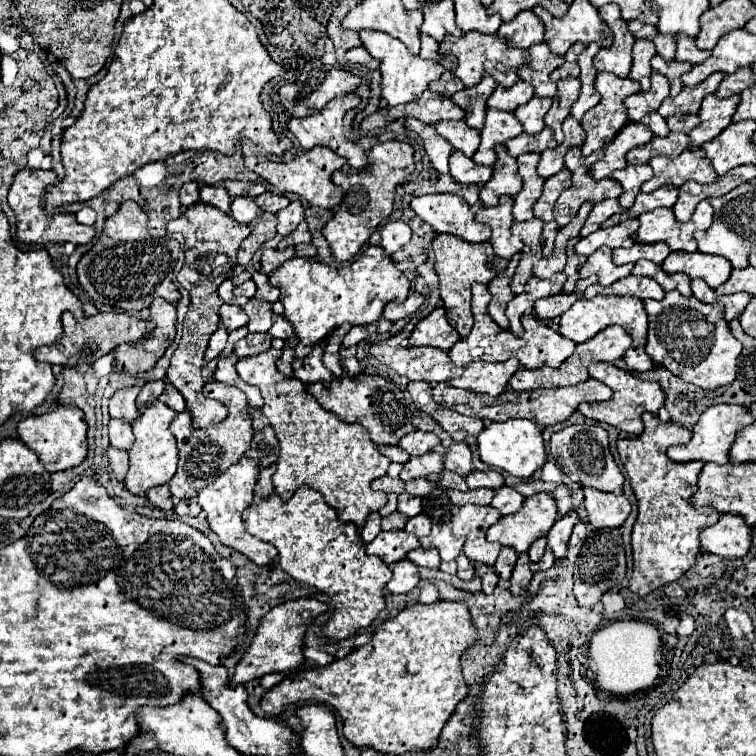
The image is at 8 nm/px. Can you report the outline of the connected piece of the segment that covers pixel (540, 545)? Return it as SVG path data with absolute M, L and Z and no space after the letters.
M539 537L539 539L535 539L535 543L529 547L529 557L531 557L531 561L539 561L541 559L541 555L545 553L545 547L547 547L547 539L545 537Z

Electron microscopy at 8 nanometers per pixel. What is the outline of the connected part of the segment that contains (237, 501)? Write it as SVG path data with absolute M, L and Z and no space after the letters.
M243 457L235 465L231 465L225 473L221 473L213 483L209 483L205 489L201 489L197 497L199 497L199 505L207 513L209 527L217 533L217 537L223 545L233 547L235 551L243 553L245 557L249 557L257 565L269 565L275 561L277 549L273 545L249 535L243 525L243 511L253 501L253 489L259 479L259 471L261 471L261 467L259 467L259 463L255 463L255 459Z

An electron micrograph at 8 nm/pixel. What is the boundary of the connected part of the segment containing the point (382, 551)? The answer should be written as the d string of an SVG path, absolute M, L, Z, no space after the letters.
M393 529L393 531L381 531L371 543L367 543L367 553L381 557L387 565L393 565L401 559L411 549L419 547L419 539L403 529Z

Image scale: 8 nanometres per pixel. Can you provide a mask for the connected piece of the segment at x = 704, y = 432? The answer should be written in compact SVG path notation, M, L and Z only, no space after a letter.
M713 405L709 407L697 421L697 425L693 427L693 437L689 443L685 445L673 445L667 449L669 459L677 461L677 463L687 463L687 461L713 461L719 465L729 463L729 449L735 441L735 435L749 423L753 423L755 417L749 413L747 407L739 407L739 405Z

